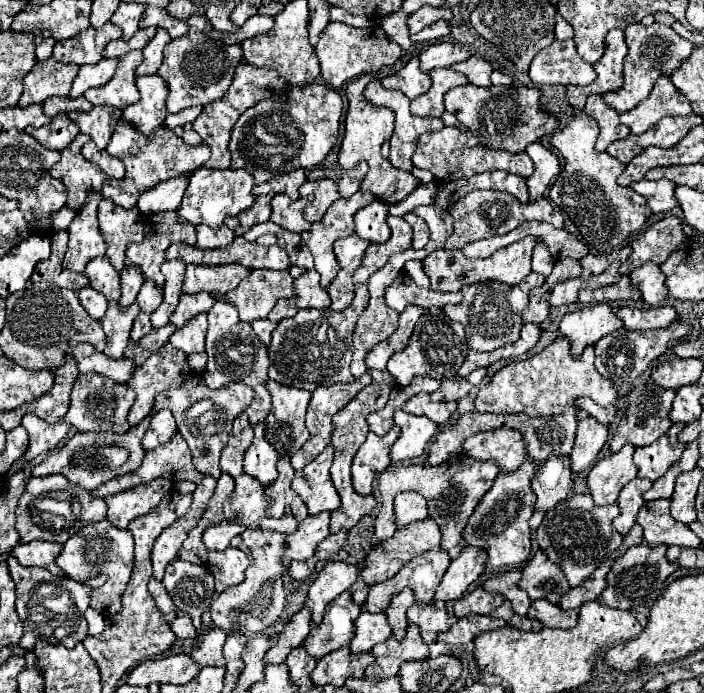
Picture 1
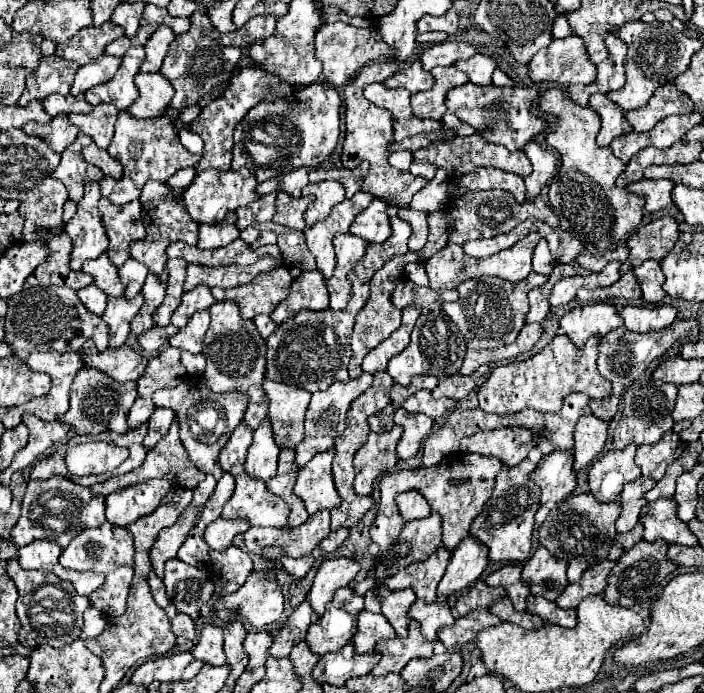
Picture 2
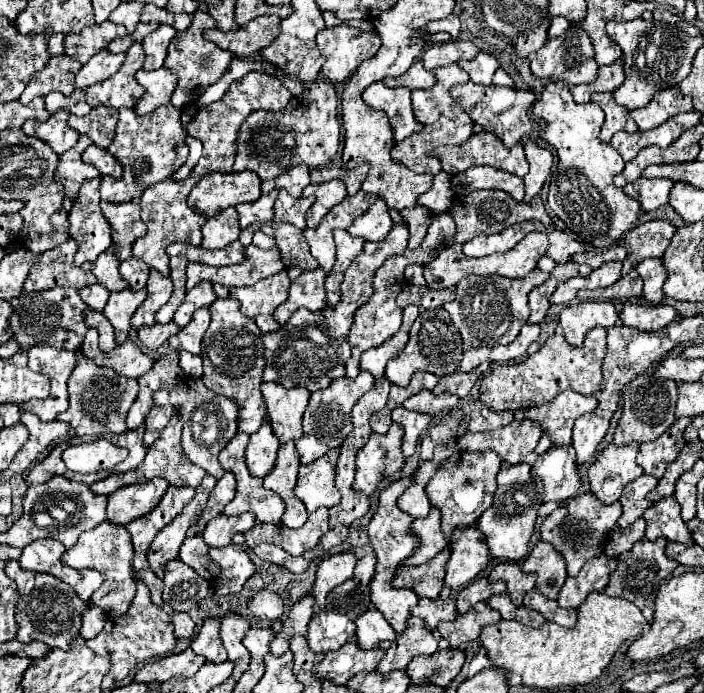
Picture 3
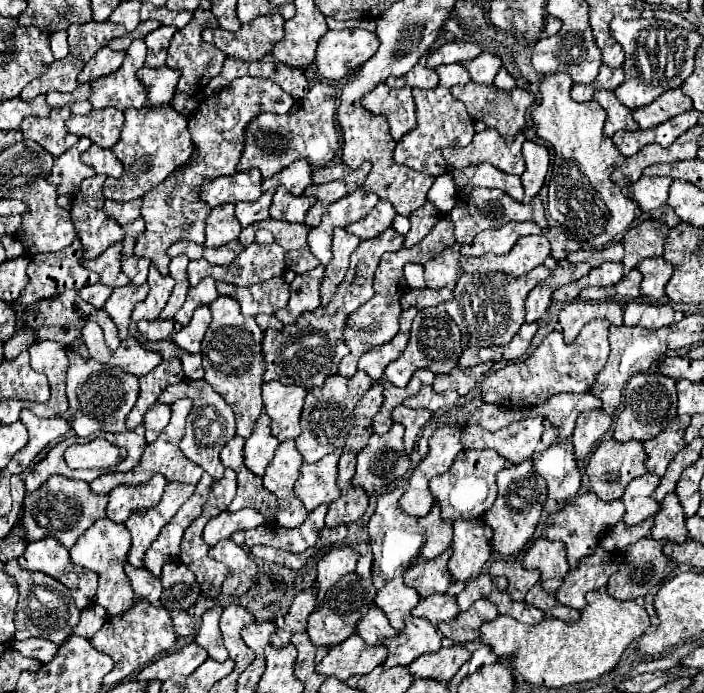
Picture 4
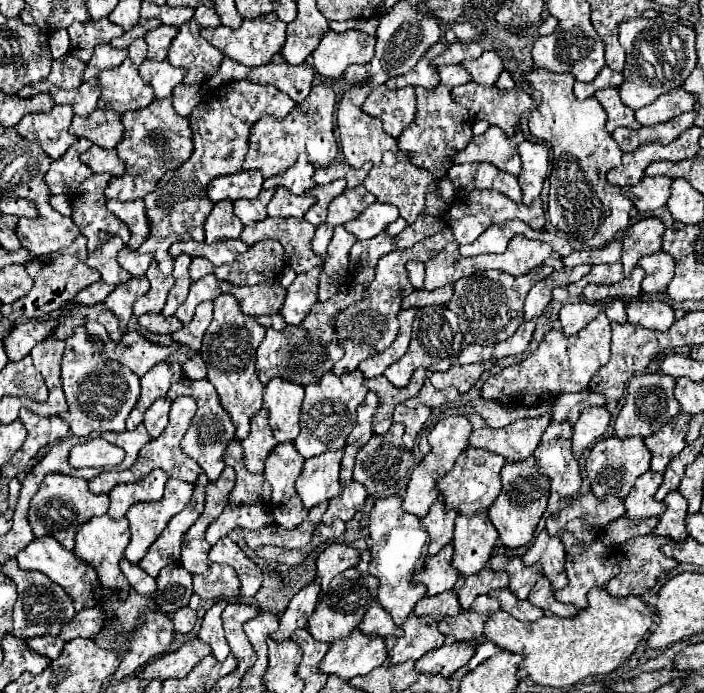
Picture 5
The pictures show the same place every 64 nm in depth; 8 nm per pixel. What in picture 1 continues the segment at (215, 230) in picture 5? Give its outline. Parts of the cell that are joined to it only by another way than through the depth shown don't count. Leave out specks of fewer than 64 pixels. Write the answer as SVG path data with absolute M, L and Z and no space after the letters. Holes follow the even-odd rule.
M224 224L222 228L210 228L210 226L196 226L198 232L198 248L222 248L228 246L236 236L234 236L234 228L232 224Z

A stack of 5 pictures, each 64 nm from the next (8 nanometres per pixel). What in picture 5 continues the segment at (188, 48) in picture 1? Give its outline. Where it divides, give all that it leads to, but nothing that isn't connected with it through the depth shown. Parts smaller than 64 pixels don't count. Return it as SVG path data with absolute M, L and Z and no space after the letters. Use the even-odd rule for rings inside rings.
M198 6L196 14L180 26L178 36L172 40L168 60L172 66L182 66L188 70L184 84L200 86L206 80L210 80L212 74L216 74L224 56L210 42L204 42L200 30L218 24L220 18L214 12L214 8Z

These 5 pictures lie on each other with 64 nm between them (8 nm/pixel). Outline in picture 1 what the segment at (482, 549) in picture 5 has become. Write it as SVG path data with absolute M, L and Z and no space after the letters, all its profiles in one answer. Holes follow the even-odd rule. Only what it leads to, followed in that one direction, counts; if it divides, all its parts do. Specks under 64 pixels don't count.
M464 546L458 558L450 562L436 590L434 604L444 604L462 598L466 588L484 572L484 566L486 566L486 550L476 546Z

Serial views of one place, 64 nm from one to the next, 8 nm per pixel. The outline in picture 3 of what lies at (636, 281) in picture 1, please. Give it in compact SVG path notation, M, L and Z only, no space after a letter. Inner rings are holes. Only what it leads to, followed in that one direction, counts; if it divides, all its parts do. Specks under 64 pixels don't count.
M648 258L648 260L642 260L638 266L636 266L640 278L644 280L644 298L652 304L658 304L662 298L664 298L664 292L662 292L662 284L666 282L666 268L662 264L660 258Z

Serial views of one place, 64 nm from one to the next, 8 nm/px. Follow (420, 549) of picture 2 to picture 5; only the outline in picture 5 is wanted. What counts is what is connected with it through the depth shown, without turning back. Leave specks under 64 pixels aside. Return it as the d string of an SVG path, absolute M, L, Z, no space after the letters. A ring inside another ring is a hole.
M438 498L432 506L430 512L422 518L424 528L430 534L430 544L428 544L428 554L434 556L438 554L446 544L452 544L452 534L454 534L454 518L458 516L456 510L446 510L444 500Z

